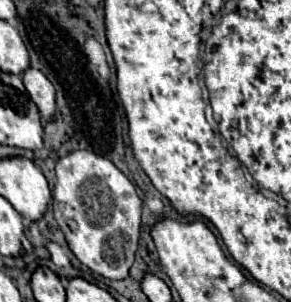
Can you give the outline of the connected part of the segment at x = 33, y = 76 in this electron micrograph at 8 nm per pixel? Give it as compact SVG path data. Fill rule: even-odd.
M28 68L22 74L22 80L32 102L38 106L40 116L46 122L52 122L56 116L56 102L54 102L54 86L50 84L50 80L40 70L34 68Z

